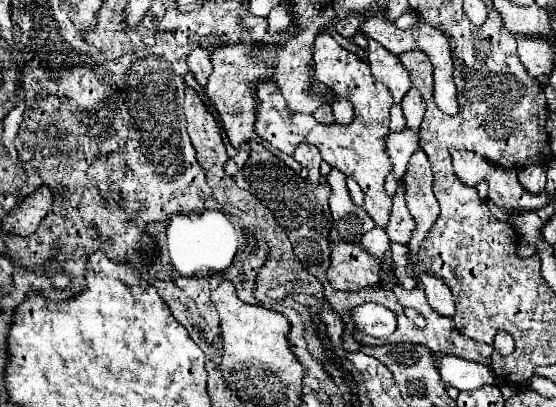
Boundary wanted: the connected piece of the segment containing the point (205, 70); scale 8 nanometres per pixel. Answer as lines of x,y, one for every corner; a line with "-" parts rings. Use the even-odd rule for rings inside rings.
195,47
189,53
189,69
195,73
195,79
199,81
199,85
205,87
207,77
211,75
211,51
203,49
203,47

